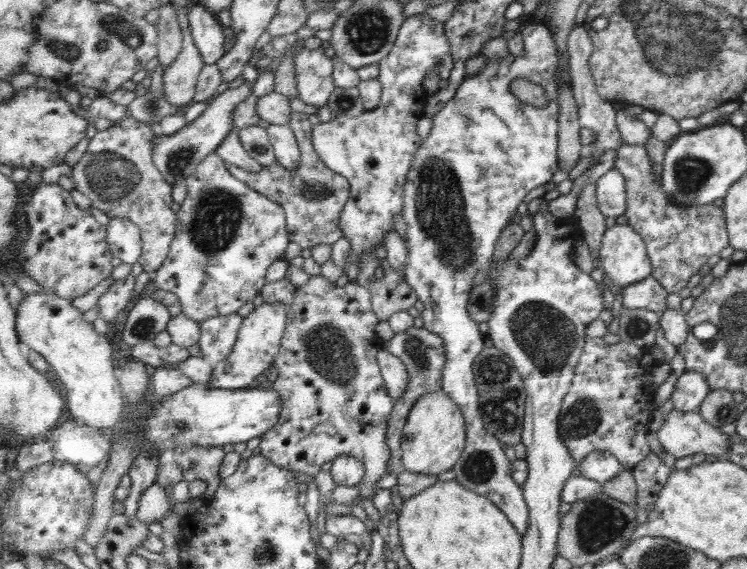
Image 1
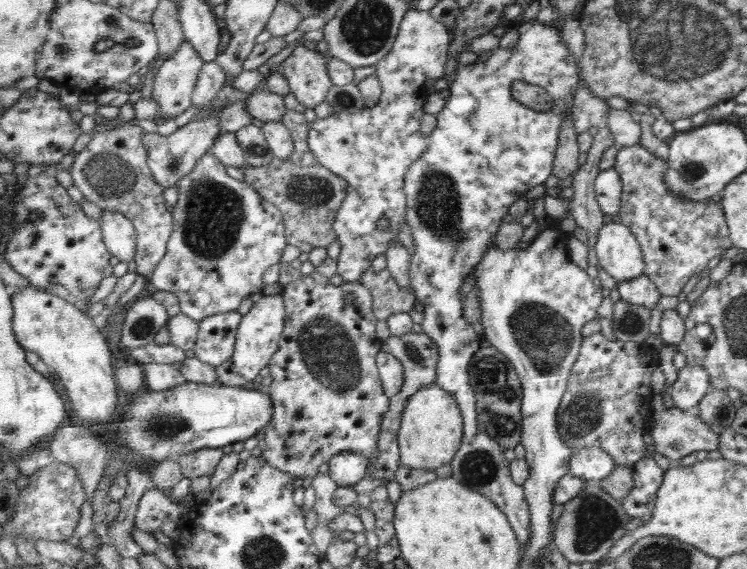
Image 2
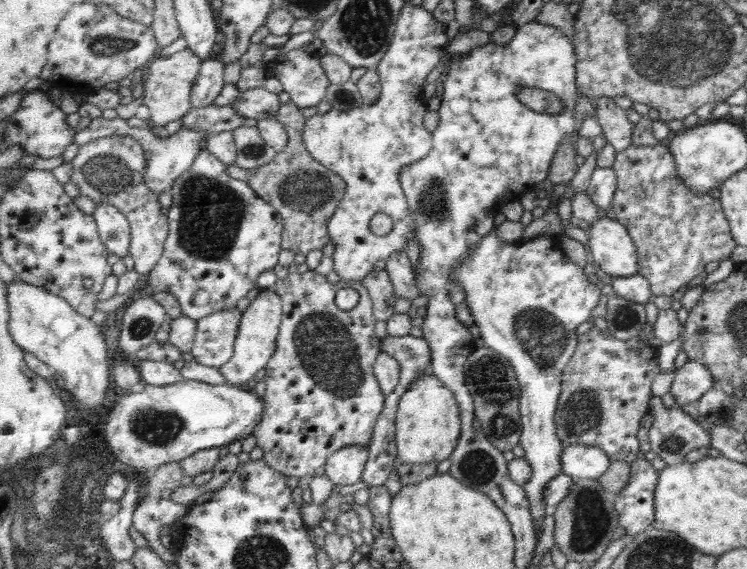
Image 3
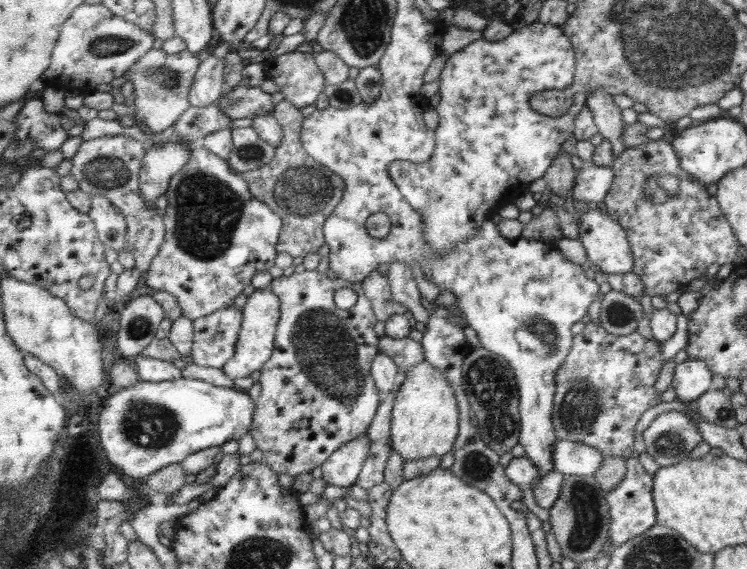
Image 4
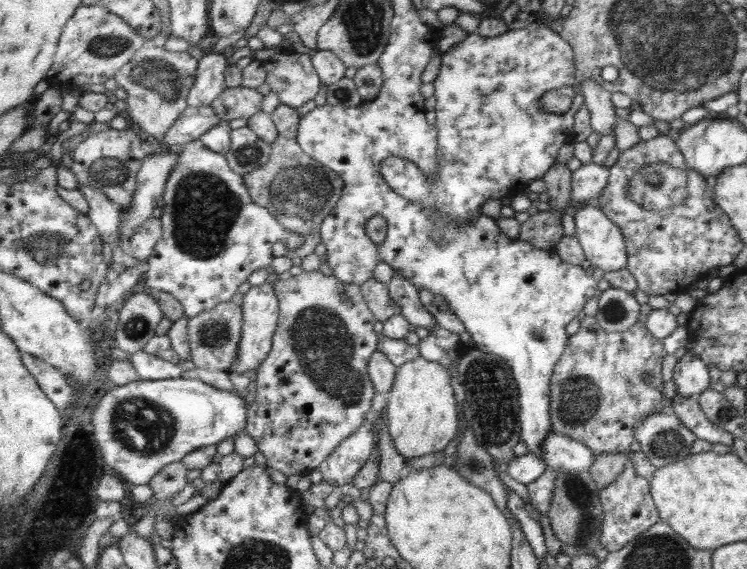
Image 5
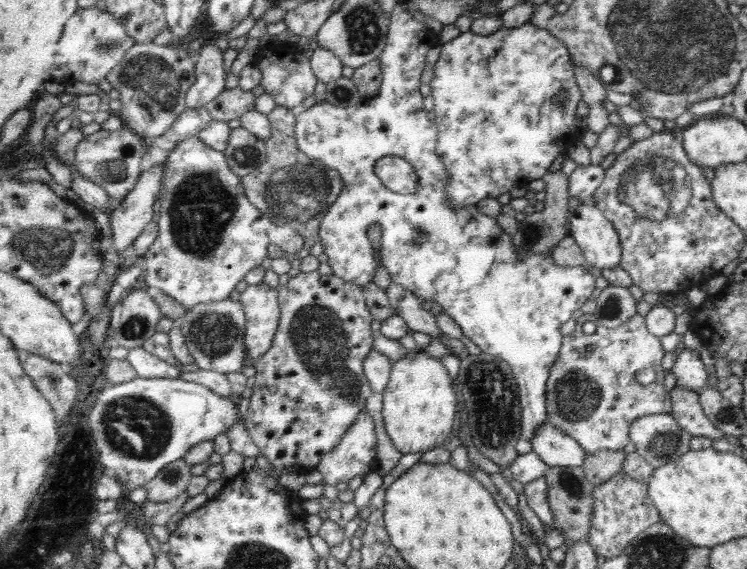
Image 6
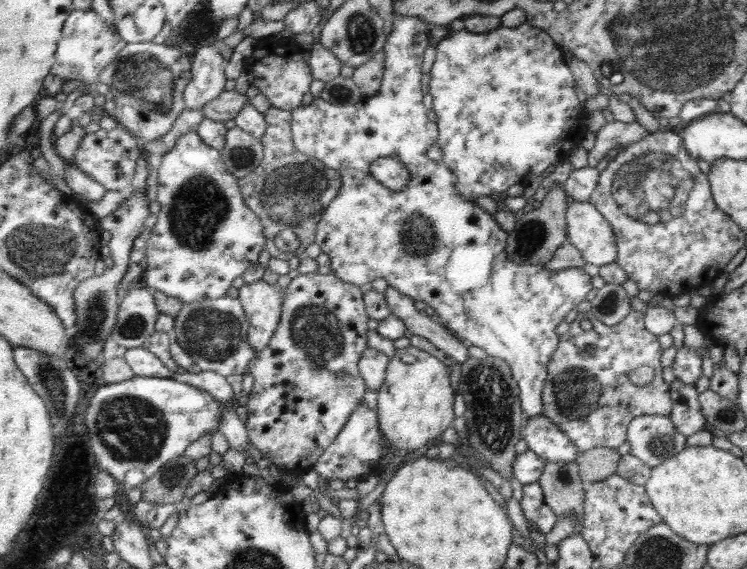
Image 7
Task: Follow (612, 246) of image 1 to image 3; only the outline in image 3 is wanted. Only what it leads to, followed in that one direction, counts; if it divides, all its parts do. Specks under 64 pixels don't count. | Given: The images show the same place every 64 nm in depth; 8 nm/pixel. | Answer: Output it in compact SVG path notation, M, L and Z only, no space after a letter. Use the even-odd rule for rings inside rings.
M599 216L599 220L587 228L587 246L593 266L603 270L607 276L623 278L639 272L635 246L627 234L627 228L623 228L617 220Z

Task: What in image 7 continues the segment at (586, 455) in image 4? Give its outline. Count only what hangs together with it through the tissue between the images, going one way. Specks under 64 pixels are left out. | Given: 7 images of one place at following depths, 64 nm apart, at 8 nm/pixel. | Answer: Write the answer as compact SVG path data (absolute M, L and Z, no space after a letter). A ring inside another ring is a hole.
M543 414L527 420L523 438L545 462L575 462L579 456L579 448Z

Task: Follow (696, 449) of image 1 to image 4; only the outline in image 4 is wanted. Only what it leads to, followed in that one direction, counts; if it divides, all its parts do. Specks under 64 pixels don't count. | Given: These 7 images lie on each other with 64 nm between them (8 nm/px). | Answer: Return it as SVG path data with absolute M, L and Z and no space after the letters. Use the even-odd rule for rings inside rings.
M683 412L659 414L643 432L645 452L661 466L679 464L689 452L703 442L695 424Z

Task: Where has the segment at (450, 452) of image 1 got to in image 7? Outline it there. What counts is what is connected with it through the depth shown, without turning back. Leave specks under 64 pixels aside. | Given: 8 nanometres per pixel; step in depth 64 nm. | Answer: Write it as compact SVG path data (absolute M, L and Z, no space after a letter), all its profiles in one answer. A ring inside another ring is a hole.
M403 348L391 360L387 380L379 390L379 422L383 434L393 448L417 450L441 442L441 434L453 426L455 420L455 388L451 384L451 368L439 358L419 348Z

